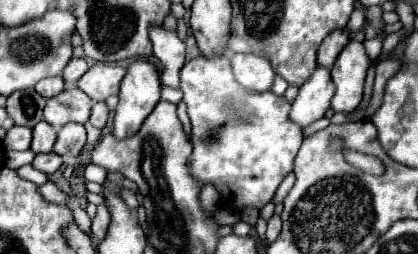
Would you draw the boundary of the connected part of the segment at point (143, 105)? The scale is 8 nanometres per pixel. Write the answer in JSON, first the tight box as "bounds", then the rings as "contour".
{"bounds":[113,59,161,139],"contour":[[[145,59],[133,61],[121,81],[119,105],[113,119],[113,135],[127,139],[131,137],[131,133],[139,131],[139,125],[143,125],[159,99],[161,87],[157,69]]]}

